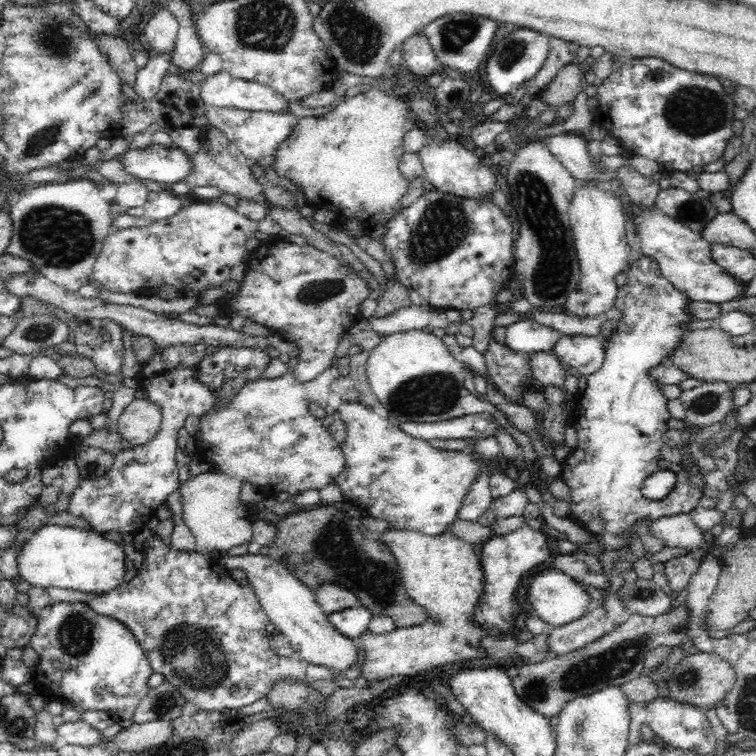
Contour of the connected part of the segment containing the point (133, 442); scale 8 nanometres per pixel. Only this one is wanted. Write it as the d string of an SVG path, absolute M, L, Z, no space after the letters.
M148 399L133 400L118 418L117 433L129 446L140 446L154 440L161 428L162 414L158 403Z

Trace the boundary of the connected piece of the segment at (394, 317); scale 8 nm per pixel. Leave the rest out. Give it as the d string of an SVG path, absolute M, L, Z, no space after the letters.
M416 306L400 308L385 318L368 318L367 320L370 329L382 337L410 329L425 329L427 325L446 329L451 324L443 311L425 310Z

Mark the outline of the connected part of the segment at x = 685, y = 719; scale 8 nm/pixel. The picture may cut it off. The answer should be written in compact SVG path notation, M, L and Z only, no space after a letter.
M655 698L648 706L640 706L632 700L629 700L630 724L628 741L636 744L641 739L640 725L648 724L654 732L654 735L662 740L666 740L666 744L674 748L690 749L690 751L700 751L707 753L711 751L718 738L712 731L712 726L706 717L703 709L690 704L680 704L668 698Z

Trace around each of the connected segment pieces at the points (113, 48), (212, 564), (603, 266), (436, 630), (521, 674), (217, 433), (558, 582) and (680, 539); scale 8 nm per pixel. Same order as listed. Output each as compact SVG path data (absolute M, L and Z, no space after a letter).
M96 33L93 38L101 44L102 52L109 56L110 63L114 64L114 69L121 76L123 83L134 89L138 68L128 43L121 37L108 34Z
M154 534L151 538L143 542L144 555L146 558L145 563L135 577L130 579L127 583L122 583L118 588L114 588L114 591L107 592L103 595L96 595L96 597L89 599L85 602L87 606L92 608L94 612L103 615L104 617L114 618L124 624L126 628L129 628L136 637L136 640L140 643L140 647L146 652L146 656L150 661L150 667L152 672L158 672L164 676L164 680L176 687L182 697L186 699L186 702L196 705L201 709L208 711L230 711L231 709L244 708L244 706L250 706L254 704L256 700L260 700L267 690L278 680L282 679L282 676L290 676L292 679L303 679L306 676L306 671L302 669L299 658L286 658L278 656L277 652L271 647L271 625L266 611L262 609L260 601L256 593L254 593L254 587L250 583L242 586L236 580L230 577L229 569L221 566L218 562L213 561L208 554L202 554L198 551L178 551L174 550L171 545L160 538L157 534Z
M576 180L573 195L570 196L567 215L570 219L574 244L580 268L581 282L577 288L567 295L566 312L572 316L602 316L608 310L616 308L618 285L615 283L616 274L622 272L628 260L630 248L626 243L626 214L622 209L622 201L614 192L608 192L594 184L582 183Z
M389 527L380 533L378 540L386 543L394 558L397 560L399 574L406 592L425 611L425 620L409 627L397 627L388 634L374 634L369 630L361 637L362 648L365 650L365 662L358 664L354 677L364 677L370 684L374 681L384 680L391 676L412 676L422 670L432 670L452 662L466 662L466 660L484 660L488 654L482 650L480 640L488 636L486 628L474 621L473 609L478 607L482 596L485 594L485 576L481 569L481 560L474 552L474 545L456 538L451 530L446 530L438 536L426 536L418 531L398 530Z
M684 604L656 616L631 614L616 630L588 642L582 648L526 663L512 679L514 690L524 704L550 719L559 715L566 703L574 698L638 678L642 675L649 651L658 646L680 646L688 638L686 626L688 609Z
M331 366L322 374L309 382L299 382L293 371L288 371L281 377L251 380L246 386L230 398L224 406L211 406L200 416L200 440L202 444L197 452L209 462L210 472L226 473L226 476L238 482L250 482L258 487L268 486L276 494L288 492L290 498L304 492L304 490L324 488L334 483L334 479L342 472L345 464L344 451L340 442L335 441L329 430L324 427L323 420L310 414L310 404L317 404L324 408L330 398L330 383L340 376L342 366Z
M542 570L528 580L528 602L536 614L554 626L568 624L586 614L593 605L582 583L560 570Z
M676 514L654 520L654 523L650 524L650 533L654 538L660 538L664 546L672 548L683 546L690 550L708 549L712 544L709 534L705 534L688 514Z

